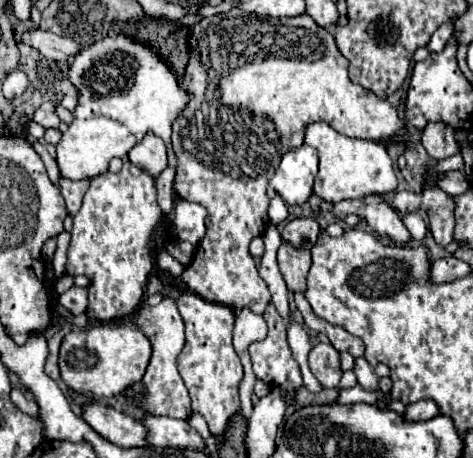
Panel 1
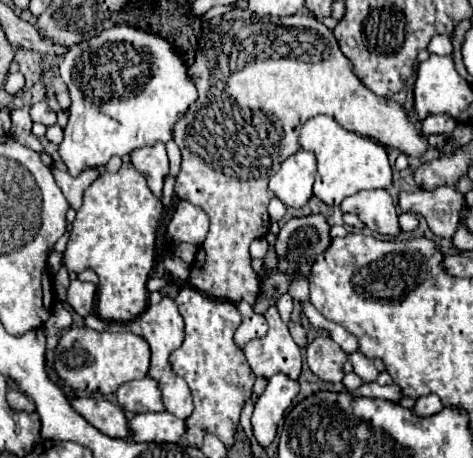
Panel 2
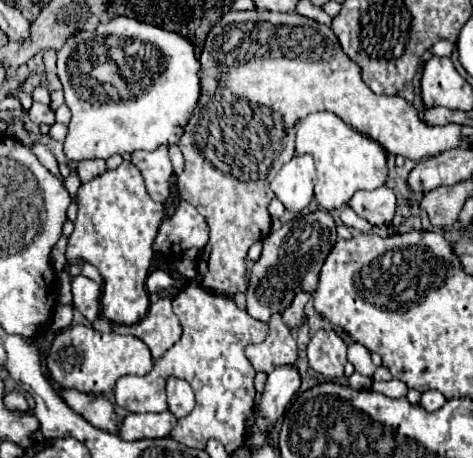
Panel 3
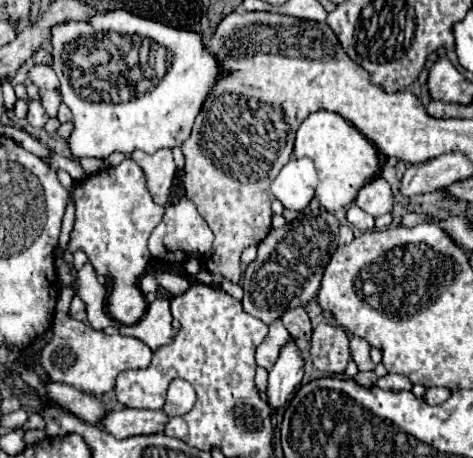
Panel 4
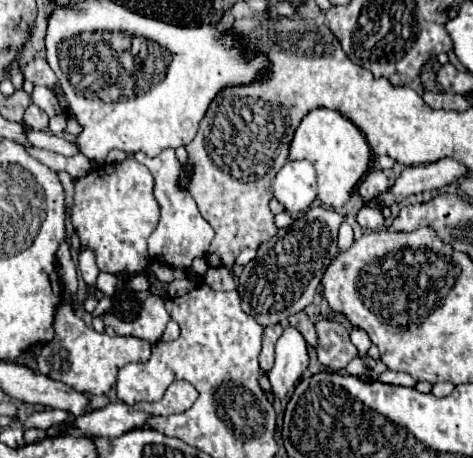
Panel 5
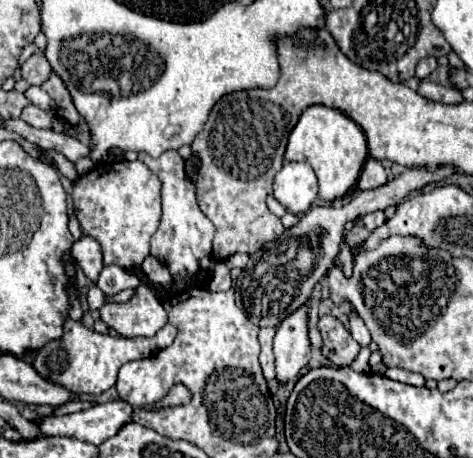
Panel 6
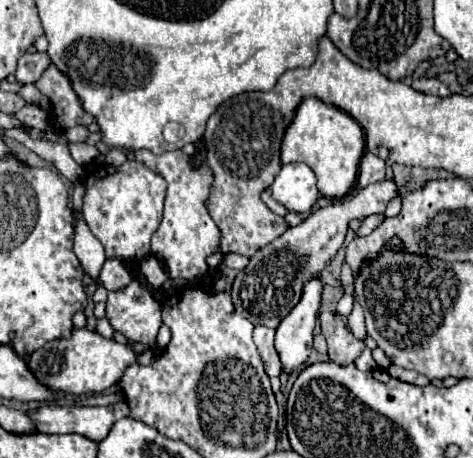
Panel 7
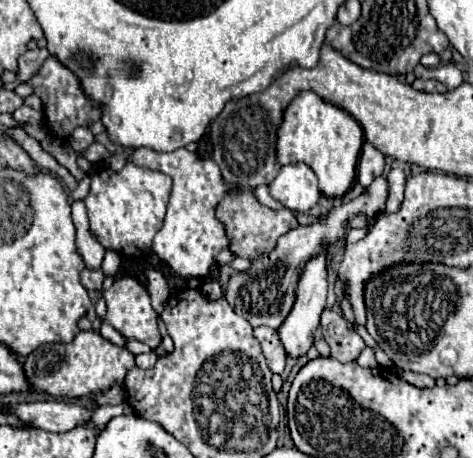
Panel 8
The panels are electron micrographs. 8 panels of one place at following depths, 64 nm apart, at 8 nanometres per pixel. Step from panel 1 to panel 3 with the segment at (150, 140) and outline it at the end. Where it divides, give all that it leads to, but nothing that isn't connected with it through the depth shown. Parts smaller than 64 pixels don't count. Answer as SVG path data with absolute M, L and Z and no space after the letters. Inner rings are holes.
M160 146L154 152L132 152L132 164L138 166L146 180L148 194L156 202L164 202L168 198L168 188L170 188L170 178L174 174L170 158L168 158L168 148Z

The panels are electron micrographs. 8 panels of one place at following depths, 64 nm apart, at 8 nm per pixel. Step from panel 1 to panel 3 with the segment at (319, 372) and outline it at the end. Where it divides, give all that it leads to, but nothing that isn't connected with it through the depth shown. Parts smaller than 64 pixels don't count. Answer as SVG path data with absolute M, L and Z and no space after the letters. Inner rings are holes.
M318 330L308 344L310 368L318 374L338 380L344 376L346 366L346 342L340 338L340 330Z

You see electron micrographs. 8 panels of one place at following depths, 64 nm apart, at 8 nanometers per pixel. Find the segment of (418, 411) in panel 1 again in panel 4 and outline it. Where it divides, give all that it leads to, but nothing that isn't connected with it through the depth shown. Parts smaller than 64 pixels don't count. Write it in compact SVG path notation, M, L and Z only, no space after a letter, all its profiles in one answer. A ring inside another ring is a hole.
M432 386L432 388L428 388L428 392L426 392L426 402L428 404L440 404L440 402L444 402L448 396L452 394L452 390L450 388L440 388L440 386Z

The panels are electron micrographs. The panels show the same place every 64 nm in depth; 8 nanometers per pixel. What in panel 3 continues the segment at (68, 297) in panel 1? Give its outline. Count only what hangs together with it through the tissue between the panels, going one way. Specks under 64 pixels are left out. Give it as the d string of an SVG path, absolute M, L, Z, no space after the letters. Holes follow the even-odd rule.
M76 276L72 282L72 296L74 308L78 308L90 322L100 318L100 284L86 276Z

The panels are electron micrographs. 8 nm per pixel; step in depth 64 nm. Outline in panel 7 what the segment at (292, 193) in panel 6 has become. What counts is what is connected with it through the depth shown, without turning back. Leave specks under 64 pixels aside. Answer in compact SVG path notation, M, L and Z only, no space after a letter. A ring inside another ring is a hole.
M302 162L282 166L280 174L270 186L270 192L274 200L284 204L290 212L298 214L310 212L320 196L312 168Z

